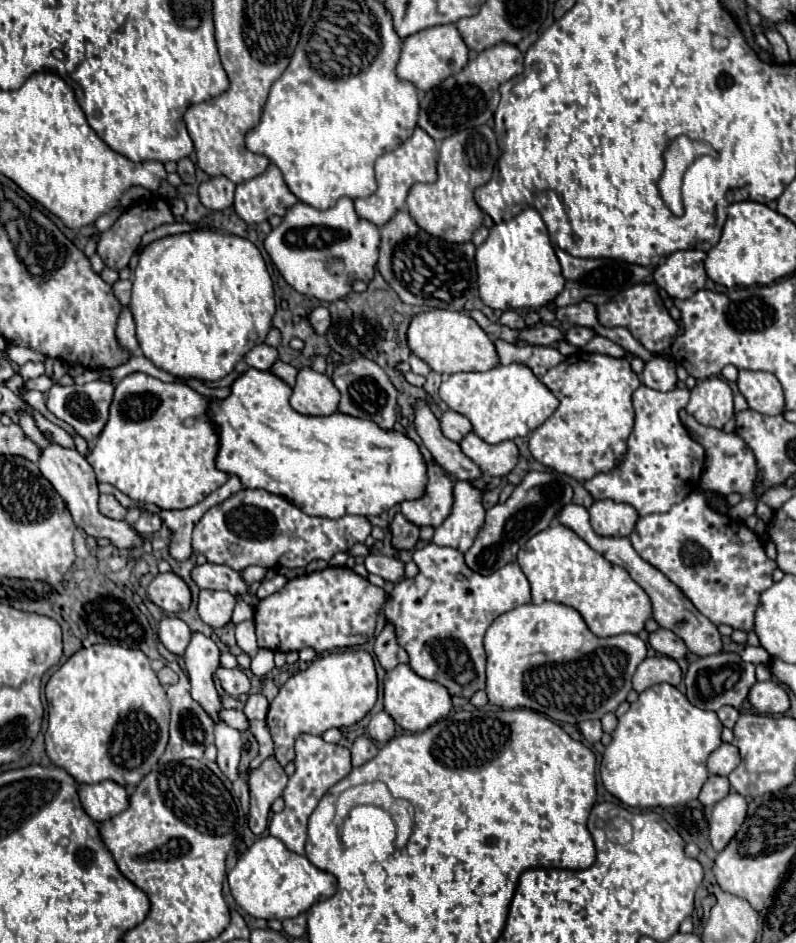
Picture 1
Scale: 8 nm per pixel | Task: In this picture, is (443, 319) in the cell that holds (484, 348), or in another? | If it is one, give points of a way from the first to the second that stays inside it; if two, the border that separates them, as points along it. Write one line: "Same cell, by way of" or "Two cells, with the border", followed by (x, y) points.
Same cell, by way of (480, 352)

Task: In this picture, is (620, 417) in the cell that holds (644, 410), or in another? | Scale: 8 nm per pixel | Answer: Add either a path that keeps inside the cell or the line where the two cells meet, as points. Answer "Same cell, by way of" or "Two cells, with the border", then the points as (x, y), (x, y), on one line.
Two cells, with the border (609, 471), (615, 467), (617, 458), (620, 458), (627, 452), (627, 440), (631, 432), (633, 432), (635, 421), (633, 394), (642, 383)

